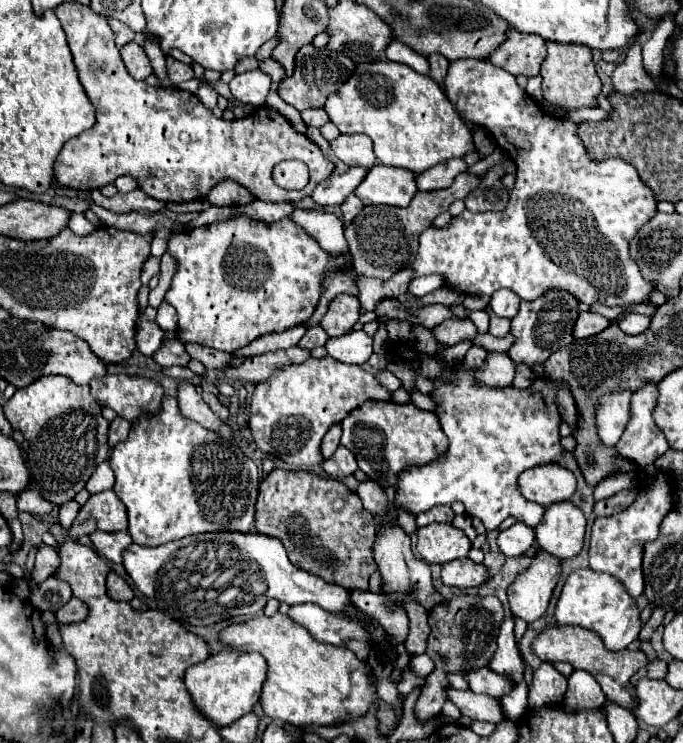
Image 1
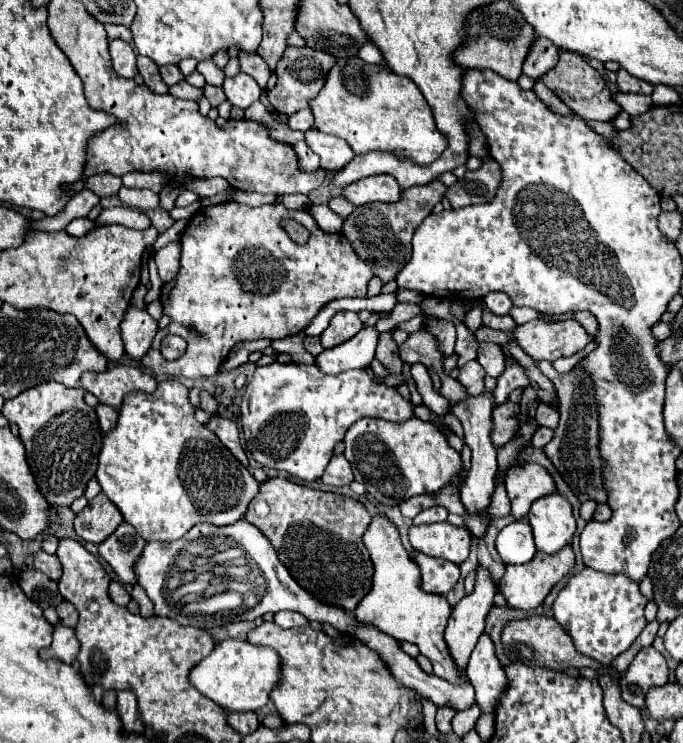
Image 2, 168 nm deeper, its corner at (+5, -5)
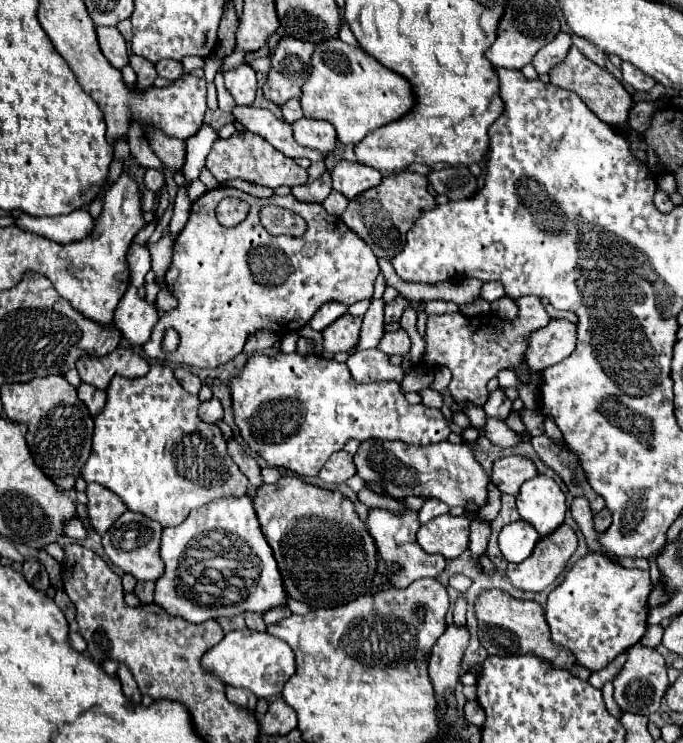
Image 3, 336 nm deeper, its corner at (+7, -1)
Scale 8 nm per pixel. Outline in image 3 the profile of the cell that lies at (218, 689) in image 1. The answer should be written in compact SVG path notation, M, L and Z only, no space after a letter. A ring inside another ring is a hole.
M253 629L231 631L221 643L217 643L203 659L203 667L213 671L225 685L243 687L253 691L257 697L271 699L283 691L285 681L295 673L295 653L293 649L279 637L269 633L259 633Z

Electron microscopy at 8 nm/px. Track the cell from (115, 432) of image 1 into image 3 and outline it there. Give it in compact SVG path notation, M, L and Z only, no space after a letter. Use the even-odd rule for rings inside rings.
M81 383L77 387L77 393L79 393L79 399L87 405L91 415L97 415L97 411L101 411L101 407L105 405L105 391L101 391L89 383Z

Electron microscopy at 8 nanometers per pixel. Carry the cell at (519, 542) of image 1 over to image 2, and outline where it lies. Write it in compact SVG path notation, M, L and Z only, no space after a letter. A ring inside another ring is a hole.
M513 521L505 529L501 529L495 547L505 565L527 563L537 551L531 535L531 525L525 521Z

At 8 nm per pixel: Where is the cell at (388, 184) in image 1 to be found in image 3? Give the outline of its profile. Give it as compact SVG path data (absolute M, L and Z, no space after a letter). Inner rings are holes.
M351 161L335 163L329 173L333 179L333 189L343 193L347 199L353 199L361 191L375 187L383 179L377 169Z

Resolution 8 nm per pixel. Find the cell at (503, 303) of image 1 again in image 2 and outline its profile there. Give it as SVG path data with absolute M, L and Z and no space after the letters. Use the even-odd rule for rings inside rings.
M489 293L485 299L485 307L495 315L509 315L513 303L505 293Z

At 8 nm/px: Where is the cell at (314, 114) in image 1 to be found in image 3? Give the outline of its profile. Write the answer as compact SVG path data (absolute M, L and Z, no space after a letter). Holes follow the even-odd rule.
M289 99L287 103L281 105L281 113L283 113L283 119L287 123L295 123L297 119L303 117L303 111L301 111L301 105L297 99Z

